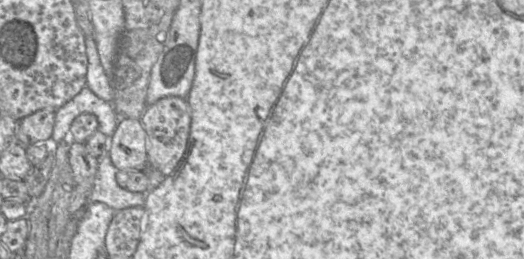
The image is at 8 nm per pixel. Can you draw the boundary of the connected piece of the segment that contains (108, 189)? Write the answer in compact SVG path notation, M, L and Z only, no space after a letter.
M106 150L98 159L98 171L89 194L89 202L102 202L115 211L129 207L144 207L146 193L130 192L121 188L116 181L117 168L113 165L109 151Z

